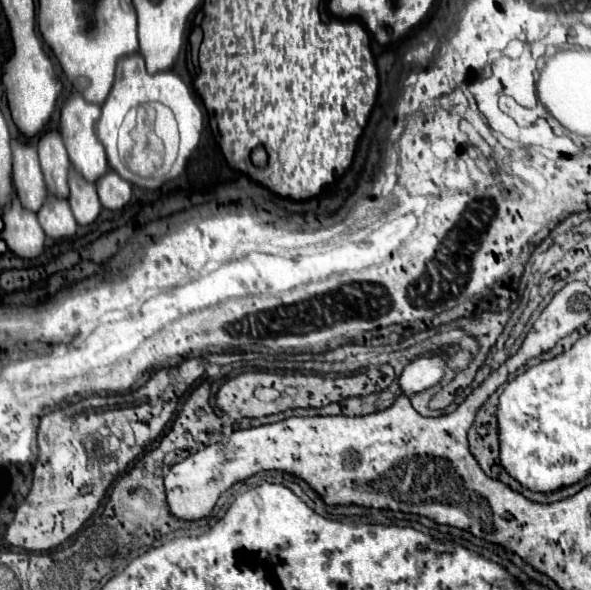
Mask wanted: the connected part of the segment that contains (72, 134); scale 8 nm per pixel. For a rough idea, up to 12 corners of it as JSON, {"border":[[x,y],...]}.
{"border":[[74,93],[60,111],[72,167],[96,183],[108,171],[94,135],[100,107]]}

